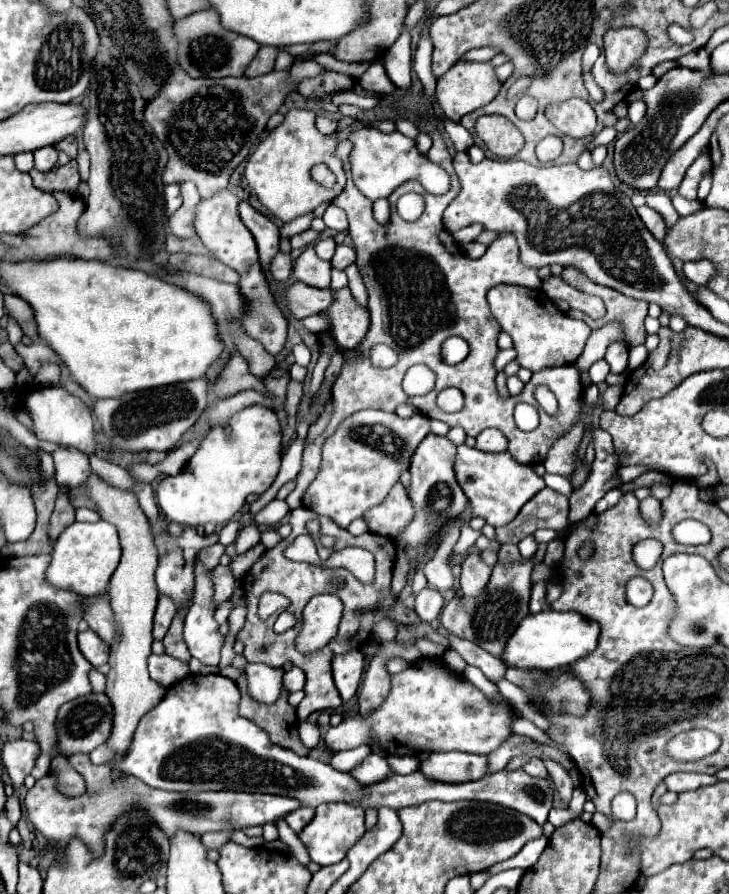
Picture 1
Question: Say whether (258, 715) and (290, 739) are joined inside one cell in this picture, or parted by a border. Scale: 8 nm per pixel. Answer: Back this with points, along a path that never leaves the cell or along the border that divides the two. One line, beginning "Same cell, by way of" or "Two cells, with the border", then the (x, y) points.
Same cell, by way of (274, 727)

